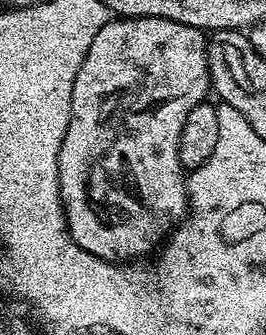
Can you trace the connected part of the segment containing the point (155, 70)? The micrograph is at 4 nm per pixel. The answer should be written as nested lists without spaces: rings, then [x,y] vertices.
[[[130,17],[108,21],[94,36],[74,80],[70,123],[59,152],[59,190],[63,200],[63,214],[67,220],[67,232],[75,240],[77,247],[87,251],[89,255],[97,255],[112,263],[131,263],[136,260],[134,257],[143,257],[151,252],[154,254],[164,244],[168,234],[186,218],[189,212],[188,190],[185,170],[179,158],[179,140],[188,121],[189,111],[204,104],[206,97],[203,96],[209,93],[210,89],[211,76],[207,70],[207,41],[204,30],[160,17]]]

